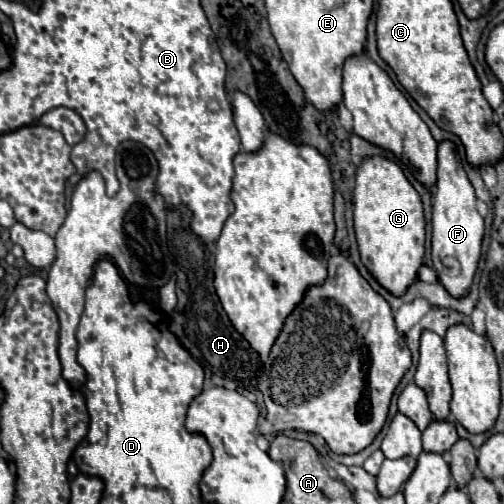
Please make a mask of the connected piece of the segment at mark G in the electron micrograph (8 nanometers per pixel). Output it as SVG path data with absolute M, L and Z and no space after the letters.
M381 156L363 160L353 190L353 218L361 262L387 292L399 298L423 266L425 218L419 194L395 162Z

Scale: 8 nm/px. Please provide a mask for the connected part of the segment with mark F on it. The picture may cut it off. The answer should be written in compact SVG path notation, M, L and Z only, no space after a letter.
M451 142L439 144L439 170L437 184L433 196L433 236L431 236L431 256L433 266L437 270L439 282L453 294L453 298L461 298L461 294L469 294L469 286L473 284L477 264L481 258L481 242L483 242L483 218L475 208L475 192L467 174L461 166L461 160L455 156L455 148Z

